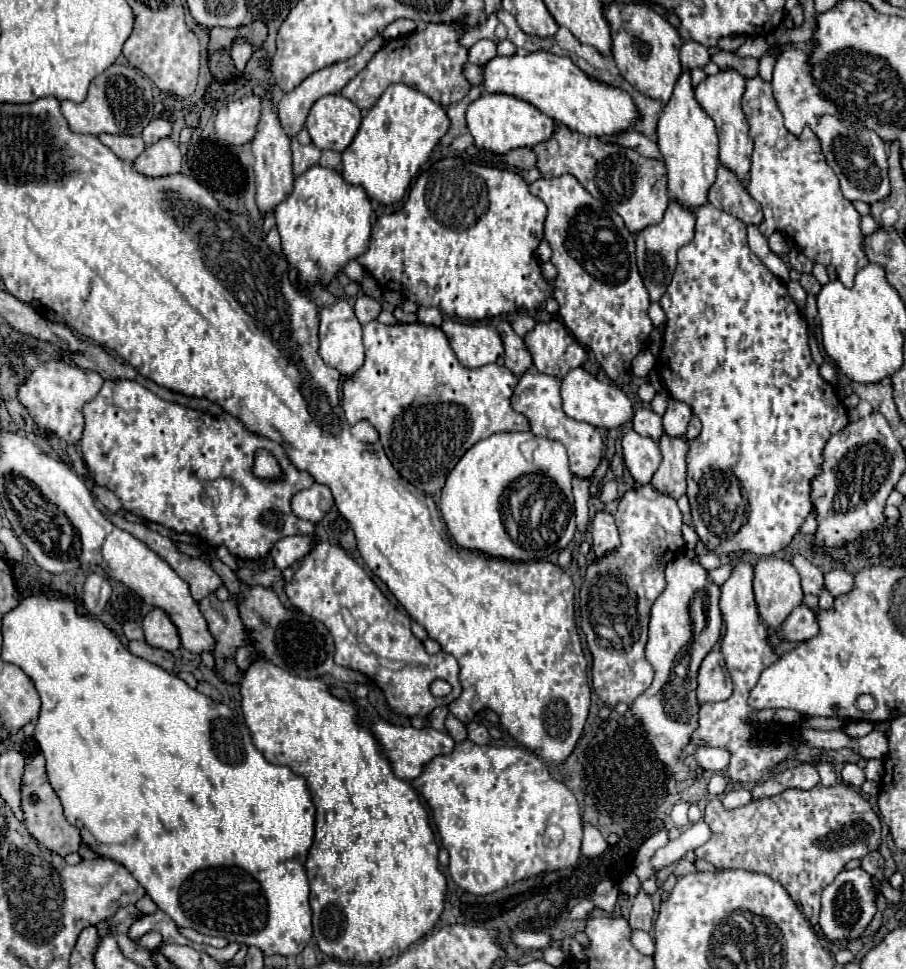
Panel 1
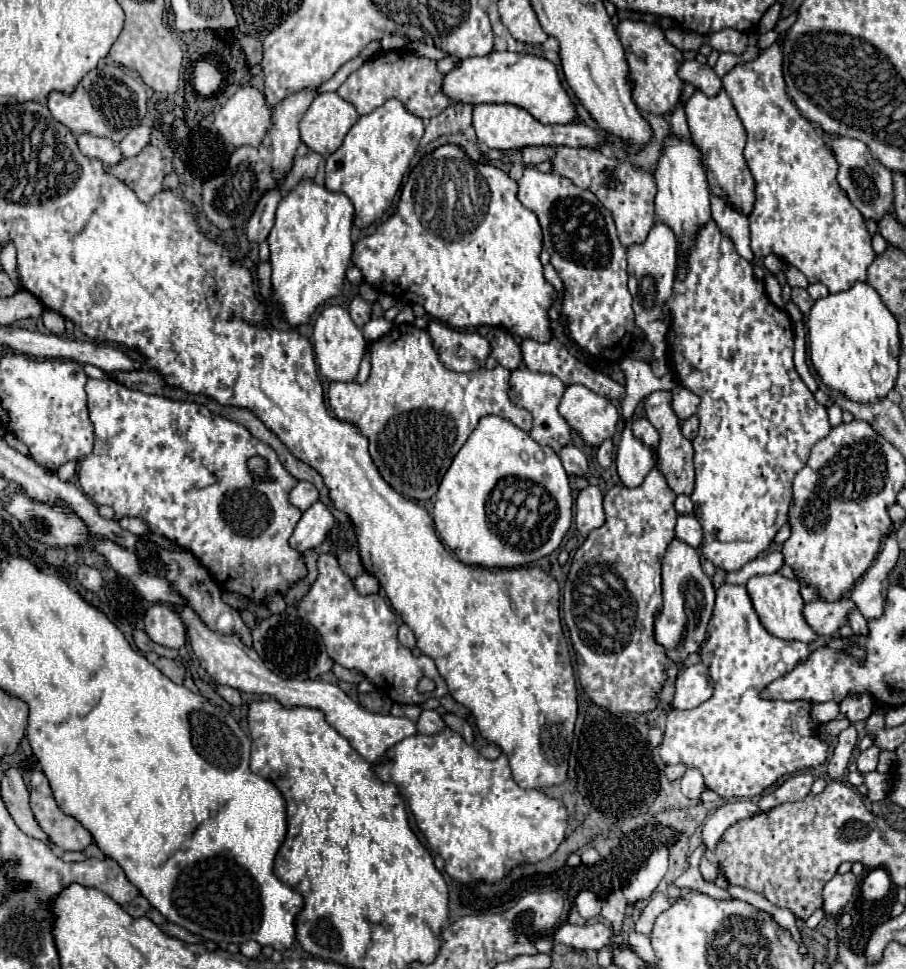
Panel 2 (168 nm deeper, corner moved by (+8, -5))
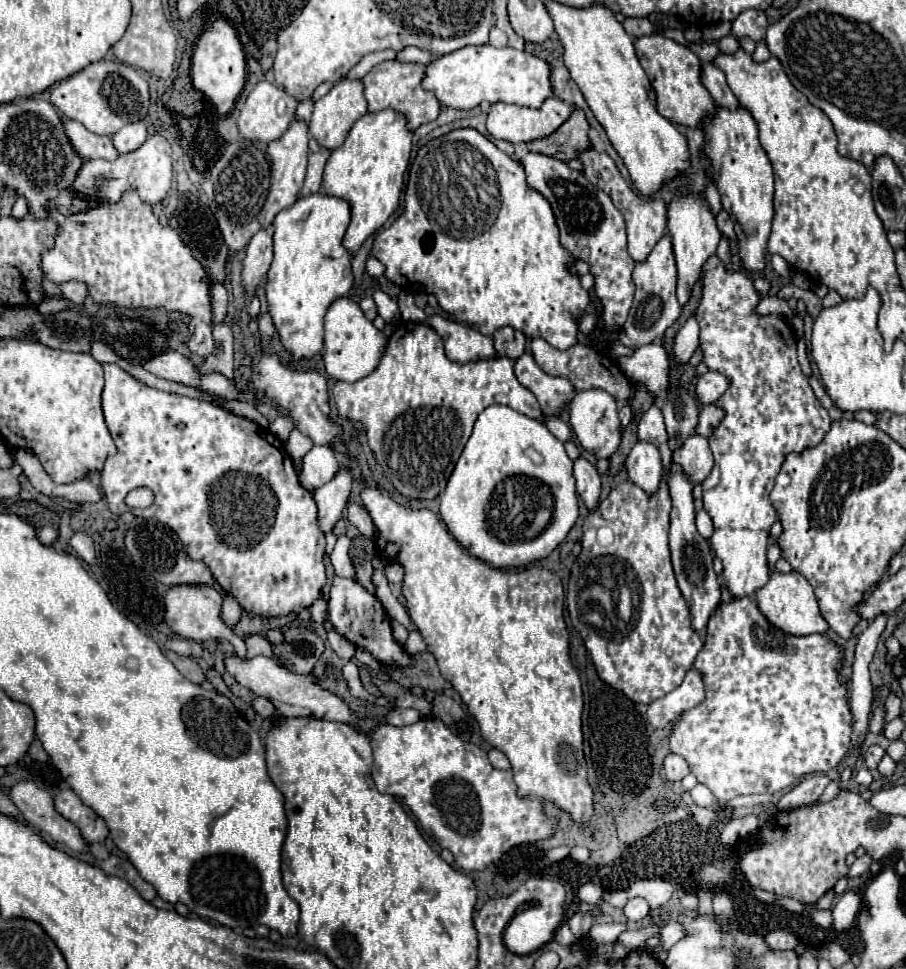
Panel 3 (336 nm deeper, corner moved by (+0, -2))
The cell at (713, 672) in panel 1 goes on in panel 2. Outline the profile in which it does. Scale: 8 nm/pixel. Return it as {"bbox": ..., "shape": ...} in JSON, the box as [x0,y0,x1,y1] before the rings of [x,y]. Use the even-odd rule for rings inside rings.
{"bbox":[672,663,712,709],"shape":[[[696,663],[684,669],[676,681],[676,695],[672,701],[674,709],[694,709],[712,697],[712,681],[708,667]]]}

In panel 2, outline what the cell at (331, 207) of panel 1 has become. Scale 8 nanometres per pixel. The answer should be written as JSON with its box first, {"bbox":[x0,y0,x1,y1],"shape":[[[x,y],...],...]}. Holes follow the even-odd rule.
{"bbox":[268,179,354,323],"shape":[[[300,179],[300,183],[280,201],[268,243],[272,295],[288,323],[306,323],[320,303],[342,291],[344,275],[354,251],[352,227],[352,201],[344,193],[328,191],[312,179]]]}

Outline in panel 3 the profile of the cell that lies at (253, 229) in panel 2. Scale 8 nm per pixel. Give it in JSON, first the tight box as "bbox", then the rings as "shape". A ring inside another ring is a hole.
{"bbox":[242,230,272,294],"shape":[[[260,230],[246,248],[246,258],[242,260],[242,288],[254,294],[264,280],[272,262],[272,232]]]}

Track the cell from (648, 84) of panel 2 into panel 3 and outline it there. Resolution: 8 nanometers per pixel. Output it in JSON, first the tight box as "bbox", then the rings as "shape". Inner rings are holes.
{"bbox":[634,34,716,128],"shape":[[[660,34],[652,36],[640,36],[634,40],[638,60],[648,74],[652,88],[656,90],[658,98],[658,112],[668,118],[672,124],[696,128],[702,124],[706,116],[712,116],[716,112],[716,102],[710,96],[710,92],[702,86],[700,74],[702,74],[702,62],[696,54],[692,54],[686,46],[676,44],[670,38],[664,38]]]}

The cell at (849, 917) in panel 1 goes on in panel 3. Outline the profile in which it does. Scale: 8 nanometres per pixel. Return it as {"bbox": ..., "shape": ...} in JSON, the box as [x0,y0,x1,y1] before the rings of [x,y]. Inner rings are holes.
{"bbox":[848,854,872,878],"shape":[[[864,854],[864,856],[856,858],[856,862],[850,866],[848,876],[850,876],[850,878],[854,878],[854,876],[864,876],[864,874],[868,872],[870,864],[872,864],[872,856],[870,856],[870,854]]]}

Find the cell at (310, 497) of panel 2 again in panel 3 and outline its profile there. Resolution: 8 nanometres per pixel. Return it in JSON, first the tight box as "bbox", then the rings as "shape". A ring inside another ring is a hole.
{"bbox":[300,446,338,490],"shape":[[[314,446],[304,456],[304,468],[300,474],[300,482],[308,490],[316,490],[334,478],[338,470],[338,460],[330,446]]]}

